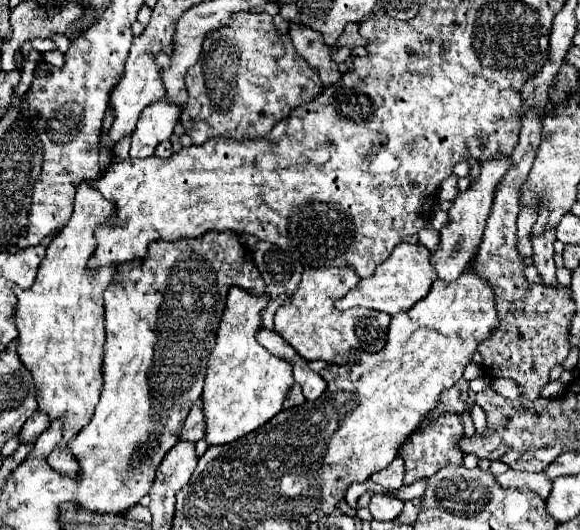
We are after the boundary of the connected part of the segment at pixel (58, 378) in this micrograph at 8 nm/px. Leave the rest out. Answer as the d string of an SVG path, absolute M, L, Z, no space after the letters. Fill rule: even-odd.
M89 181L79 183L75 191L73 217L47 245L47 253L39 265L33 287L19 291L17 295L17 351L23 365L35 379L39 409L51 419L67 413L63 423L63 441L47 457L49 465L65 475L75 475L79 471L79 465L67 445L81 431L81 427L91 421L103 389L103 291L115 277L117 263L91 269L87 267L87 261L95 253L95 227L111 221L113 217L115 203L107 201Z

